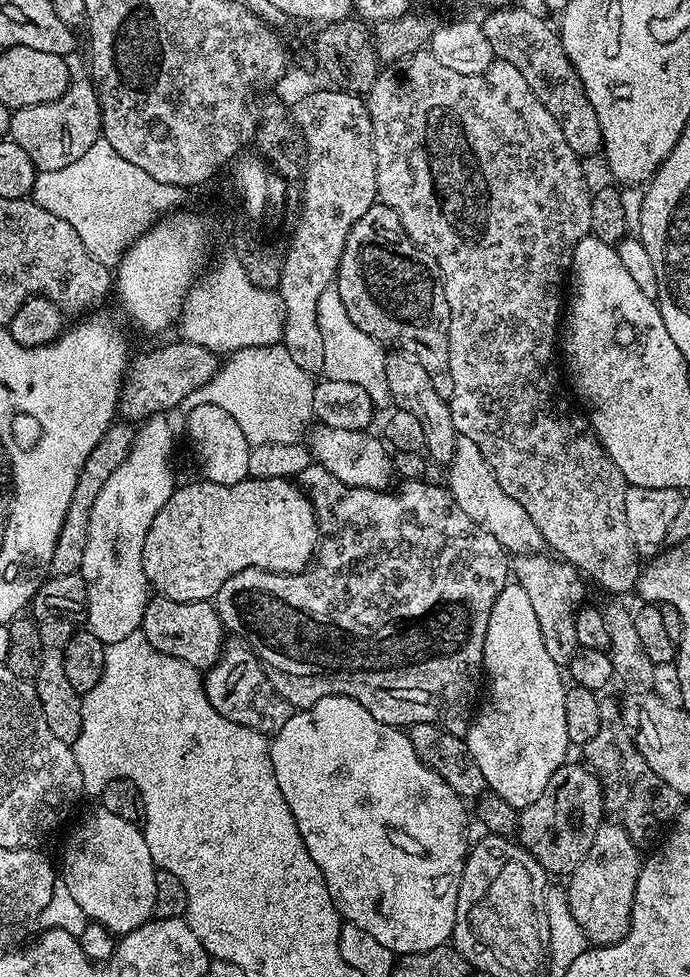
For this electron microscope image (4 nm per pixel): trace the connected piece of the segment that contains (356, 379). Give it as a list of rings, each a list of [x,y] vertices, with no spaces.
[[[335,286],[322,290],[322,298],[318,302],[318,326],[322,330],[322,342],[326,346],[323,375],[334,382],[354,382],[354,386],[362,386],[362,390],[366,390],[377,409],[389,407],[392,395],[386,386],[388,356],[384,352],[385,345],[370,338],[370,334],[350,322],[350,314],[346,314],[346,306],[342,306],[342,298],[338,296]]]

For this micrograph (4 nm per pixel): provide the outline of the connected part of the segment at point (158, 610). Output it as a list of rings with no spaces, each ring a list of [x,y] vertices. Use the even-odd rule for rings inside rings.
[[[163,598],[149,599],[144,611],[142,635],[162,654],[201,670],[215,666],[226,643],[226,629],[216,612],[215,603],[206,600],[178,602]]]

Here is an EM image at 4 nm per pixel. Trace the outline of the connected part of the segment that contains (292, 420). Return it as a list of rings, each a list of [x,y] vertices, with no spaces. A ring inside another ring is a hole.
[[[283,343],[270,346],[250,346],[231,353],[221,363],[216,379],[206,382],[194,394],[182,398],[179,411],[186,414],[194,406],[215,404],[217,400],[238,422],[249,445],[266,442],[297,442],[304,432],[304,419],[312,416],[312,399],[316,380],[291,360]],[[216,388],[220,396],[216,396]]]

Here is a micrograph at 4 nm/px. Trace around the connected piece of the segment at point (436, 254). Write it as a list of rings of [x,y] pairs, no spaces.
[[[421,50],[412,56],[399,60],[397,64],[385,67],[376,77],[374,86],[366,93],[368,113],[372,119],[372,149],[376,163],[378,186],[376,194],[379,203],[390,206],[398,214],[406,234],[434,262],[440,271],[440,281],[446,294],[446,306],[450,306],[450,378],[454,378],[454,394],[448,401],[448,408],[454,418],[457,433],[471,438],[478,445],[478,450],[486,458],[486,462],[494,470],[502,490],[530,514],[530,522],[538,526],[545,545],[559,559],[573,564],[577,572],[583,574],[589,581],[601,584],[608,592],[632,592],[635,589],[642,571],[642,558],[634,546],[634,538],[630,538],[630,526],[626,522],[626,490],[629,483],[625,480],[622,470],[614,466],[614,462],[606,454],[606,450],[596,439],[592,425],[583,411],[576,412],[577,405],[564,397],[560,389],[562,376],[556,373],[556,364],[552,359],[558,356],[558,329],[562,324],[560,307],[564,304],[564,272],[572,267],[572,255],[582,242],[582,238],[590,235],[591,200],[593,193],[588,190],[588,180],[584,177],[581,157],[570,150],[570,142],[566,142],[566,134],[562,134],[562,126],[538,102],[538,94],[530,90],[522,73],[510,66],[510,62],[496,60],[482,74],[457,74],[434,58],[431,50]]]

